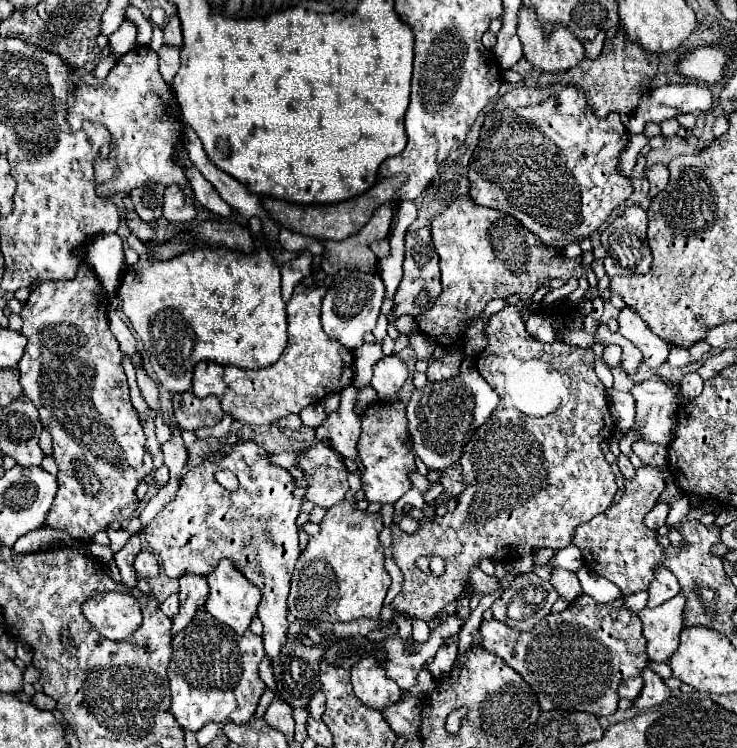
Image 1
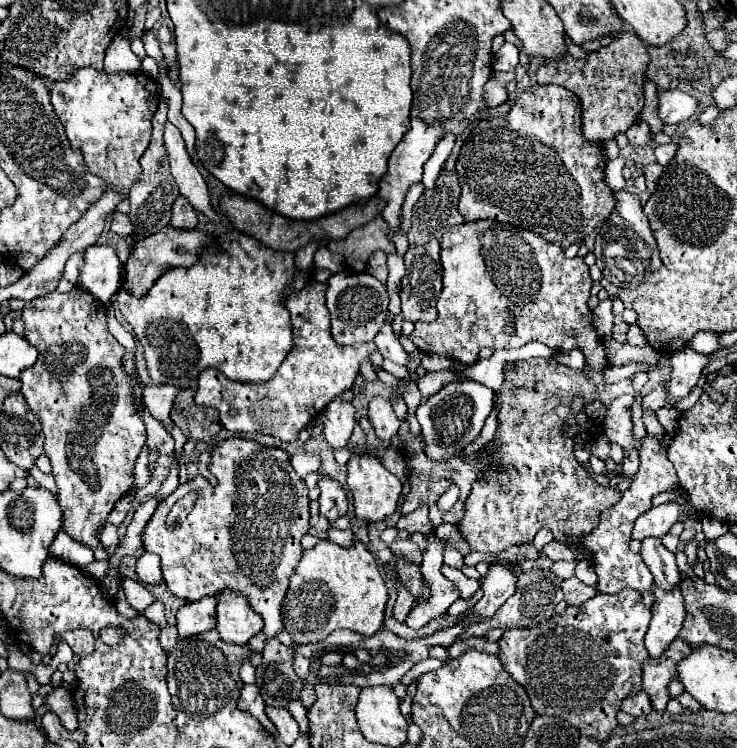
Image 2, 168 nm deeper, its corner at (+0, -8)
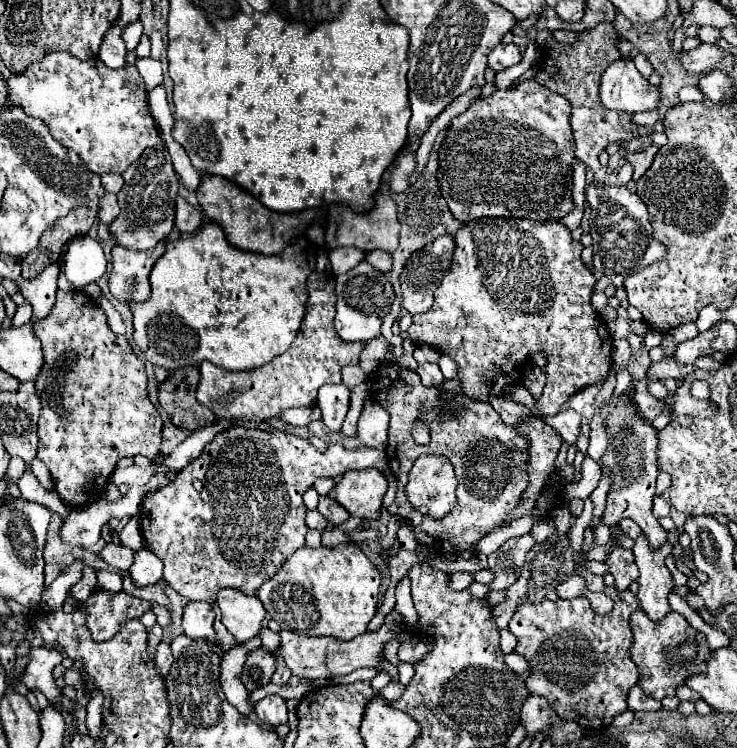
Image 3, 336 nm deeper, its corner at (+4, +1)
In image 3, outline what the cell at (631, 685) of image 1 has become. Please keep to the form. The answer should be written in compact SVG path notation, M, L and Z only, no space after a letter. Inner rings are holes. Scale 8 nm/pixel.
M633 686L629 690L627 704L629 704L629 710L633 710L633 712L637 712L637 710L659 710L661 708L661 702L649 698L639 686Z

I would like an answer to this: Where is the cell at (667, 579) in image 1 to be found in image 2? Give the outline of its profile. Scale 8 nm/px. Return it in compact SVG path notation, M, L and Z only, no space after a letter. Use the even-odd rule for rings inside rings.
M647 537L641 541L641 555L645 565L655 577L655 583L663 591L671 591L679 583L679 569L675 565L675 555L663 547L661 539Z

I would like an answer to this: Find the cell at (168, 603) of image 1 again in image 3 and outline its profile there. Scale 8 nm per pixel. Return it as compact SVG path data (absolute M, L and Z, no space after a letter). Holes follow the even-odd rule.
M163 640L163 642L157 646L157 650L155 650L155 662L157 662L159 674L165 678L167 672L169 672L169 666L171 666L171 662L173 662L171 648L169 648L169 644L167 644L165 640Z

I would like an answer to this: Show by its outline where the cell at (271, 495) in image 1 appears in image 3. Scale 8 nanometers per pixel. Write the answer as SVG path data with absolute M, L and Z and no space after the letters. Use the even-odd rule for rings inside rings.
M243 426L227 428L215 434L201 456L183 468L169 486L145 494L139 510L145 548L163 562L165 582L187 600L213 602L221 588L237 588L243 594L255 596L259 586L273 578L295 550L305 546L309 528L305 524L307 508L303 504L303 492L311 488L317 478L333 478L349 468L387 470L385 450L369 446L347 450L343 444L331 444L325 452L319 452L307 440L293 434L249 430ZM197 480L201 486L193 484Z

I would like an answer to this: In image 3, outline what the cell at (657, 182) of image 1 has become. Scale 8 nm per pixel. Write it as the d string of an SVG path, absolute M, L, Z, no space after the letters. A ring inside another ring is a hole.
M651 144L651 146L645 148L645 150L627 152L627 154L625 154L625 160L635 168L635 172L633 172L633 180L635 180L635 182L649 170L649 166L651 166L651 162L653 162L657 150L659 150L659 148L657 148L655 144Z

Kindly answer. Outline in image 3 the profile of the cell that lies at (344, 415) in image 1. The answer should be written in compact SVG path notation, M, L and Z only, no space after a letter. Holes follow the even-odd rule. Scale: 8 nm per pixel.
M345 384L321 386L317 406L321 408L321 420L331 432L339 432L349 410L351 390Z

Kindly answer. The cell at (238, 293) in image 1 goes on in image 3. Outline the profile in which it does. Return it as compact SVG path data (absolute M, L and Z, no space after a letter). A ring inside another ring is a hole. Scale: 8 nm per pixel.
M207 222L193 234L181 234L167 244L167 252L151 270L149 300L129 302L135 344L153 366L169 372L183 366L199 366L203 360L231 372L261 368L275 356L287 352L299 332L307 304L305 280L315 270L315 258L317 248L307 236L293 238L281 254L265 256L231 246L217 222Z

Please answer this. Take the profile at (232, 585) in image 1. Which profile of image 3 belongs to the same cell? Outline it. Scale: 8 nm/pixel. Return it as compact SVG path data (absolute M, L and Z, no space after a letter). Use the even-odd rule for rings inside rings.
M221 588L217 594L221 622L237 642L247 642L259 634L265 608L257 596L245 596L235 588Z

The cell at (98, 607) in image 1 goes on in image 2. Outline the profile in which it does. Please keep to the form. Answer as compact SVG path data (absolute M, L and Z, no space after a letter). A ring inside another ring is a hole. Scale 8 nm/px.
M107 627L107 629L101 629L101 635L99 635L107 645L115 645L121 641L123 637L123 631L119 627Z

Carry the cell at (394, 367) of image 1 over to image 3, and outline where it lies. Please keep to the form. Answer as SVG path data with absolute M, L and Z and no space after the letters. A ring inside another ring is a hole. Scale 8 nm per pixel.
M367 400L363 404L363 412L357 426L355 438L345 438L345 448L357 446L371 446L371 448L385 448L387 442L387 428L389 428L389 412L377 402Z

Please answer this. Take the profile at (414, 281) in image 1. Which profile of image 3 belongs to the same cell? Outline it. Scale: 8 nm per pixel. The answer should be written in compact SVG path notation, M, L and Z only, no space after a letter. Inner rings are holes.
M437 236L437 240L433 240L431 244L423 246L421 250L413 252L411 258L407 260L399 280L401 280L401 294L403 294L403 308L409 312L409 314L421 314L421 312L427 312L431 306L433 306L433 292L435 288L441 284L443 276L449 272L449 266L451 266L451 260L453 260L453 248L455 248L455 242L451 236Z

